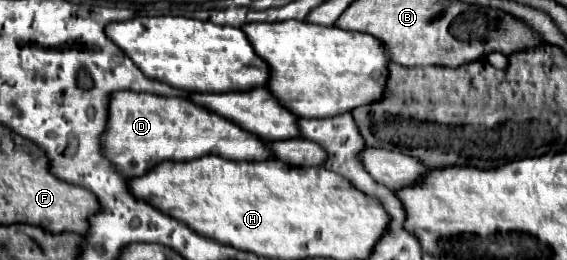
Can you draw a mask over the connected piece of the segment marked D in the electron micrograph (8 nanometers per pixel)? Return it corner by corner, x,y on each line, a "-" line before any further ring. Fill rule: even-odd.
118,91
112,95
108,131
102,139
104,155
130,179
146,175
164,161
192,161
204,155
218,155
232,161
266,161
272,159
268,143
270,141
242,129
234,121
194,105
190,99
134,91

